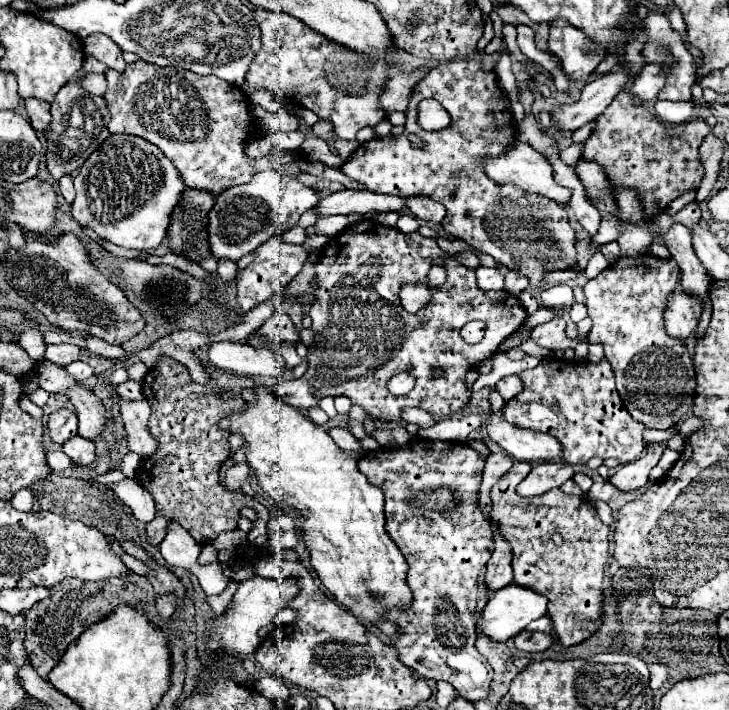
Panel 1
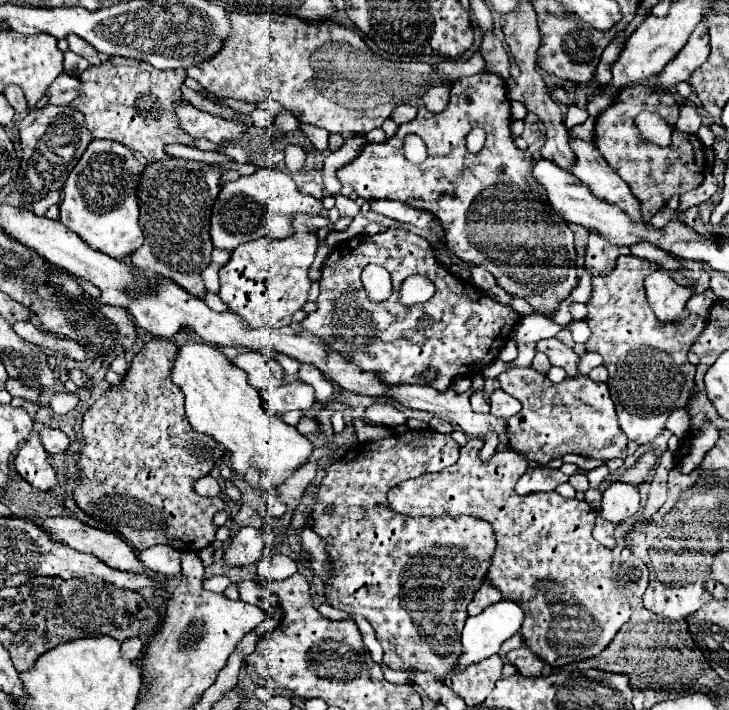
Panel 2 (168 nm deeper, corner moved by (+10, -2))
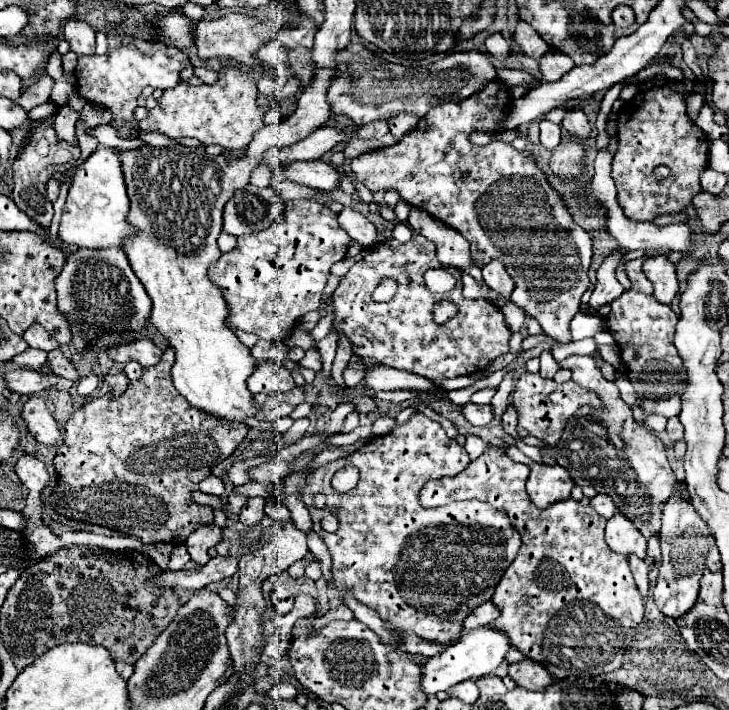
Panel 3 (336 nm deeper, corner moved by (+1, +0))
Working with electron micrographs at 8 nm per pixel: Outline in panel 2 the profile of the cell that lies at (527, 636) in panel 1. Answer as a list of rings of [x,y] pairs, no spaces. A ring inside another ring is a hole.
[[[526,646],[508,652],[506,658],[522,676],[540,676],[542,674],[542,668],[544,668],[542,660],[538,660]]]

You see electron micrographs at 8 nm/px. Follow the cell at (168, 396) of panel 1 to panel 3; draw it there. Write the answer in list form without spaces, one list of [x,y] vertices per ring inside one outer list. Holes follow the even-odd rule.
[[[167,348],[161,362],[143,368],[141,378],[129,382],[123,394],[117,398],[111,394],[95,398],[71,416],[65,426],[63,446],[55,456],[59,484],[51,494],[51,504],[57,512],[73,520],[99,524],[129,536],[137,536],[143,544],[185,544],[187,534],[195,532],[199,526],[213,524],[213,508],[197,504],[193,500],[193,492],[197,490],[199,482],[211,474],[213,466],[235,452],[249,428],[243,424],[227,424],[195,410],[193,406],[187,406],[187,400],[171,384],[169,370],[173,362],[175,350]]]

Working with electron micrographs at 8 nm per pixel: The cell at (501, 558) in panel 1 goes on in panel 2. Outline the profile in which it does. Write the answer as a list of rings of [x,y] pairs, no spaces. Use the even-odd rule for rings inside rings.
[[[484,580],[482,588],[476,592],[474,600],[472,600],[470,606],[468,606],[468,614],[470,614],[470,616],[476,616],[476,614],[484,612],[484,608],[488,608],[490,604],[496,604],[496,602],[500,602],[500,600],[502,600],[502,594],[500,594],[498,590],[494,590],[494,588],[490,588],[488,580]]]

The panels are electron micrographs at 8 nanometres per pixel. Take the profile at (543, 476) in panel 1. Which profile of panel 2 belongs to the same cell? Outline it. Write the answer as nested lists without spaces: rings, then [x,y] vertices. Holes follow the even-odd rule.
[[[530,466],[526,470],[526,474],[518,480],[516,492],[520,496],[528,496],[528,494],[534,494],[534,492],[552,492],[562,482],[568,482],[568,476],[562,474],[560,470]]]

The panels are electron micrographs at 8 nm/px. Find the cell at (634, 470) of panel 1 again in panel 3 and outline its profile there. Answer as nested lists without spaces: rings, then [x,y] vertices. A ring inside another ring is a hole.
[[[619,510],[615,512],[613,518],[607,520],[605,538],[611,550],[625,554],[625,556],[637,554],[639,558],[645,558],[647,538],[643,538],[643,534],[635,530],[635,524],[629,518],[625,518],[623,514],[619,514]]]

